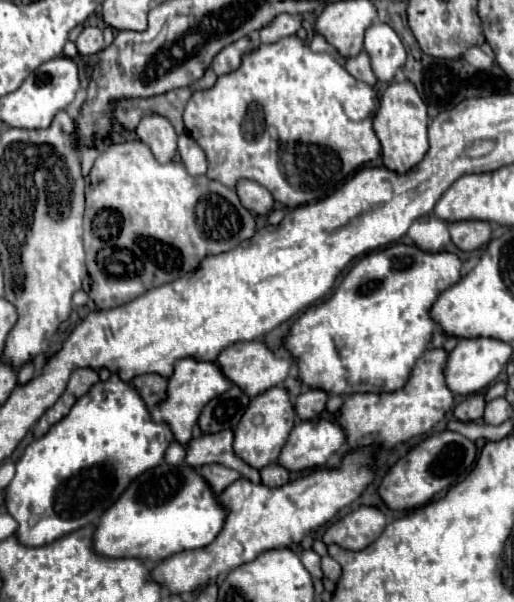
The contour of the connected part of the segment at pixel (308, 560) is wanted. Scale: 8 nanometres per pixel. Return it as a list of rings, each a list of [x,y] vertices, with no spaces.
[[[303,551],[303,553],[301,553],[301,563],[305,565],[305,569],[307,569],[313,577],[317,577],[317,579],[323,577],[323,575],[321,575],[321,569],[319,569],[319,555],[317,555],[317,553],[313,553],[313,551]]]

